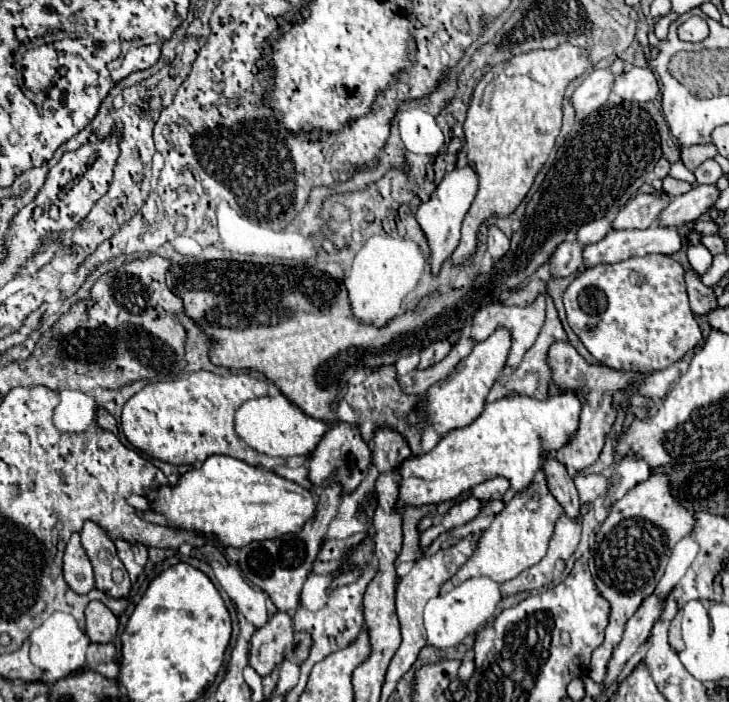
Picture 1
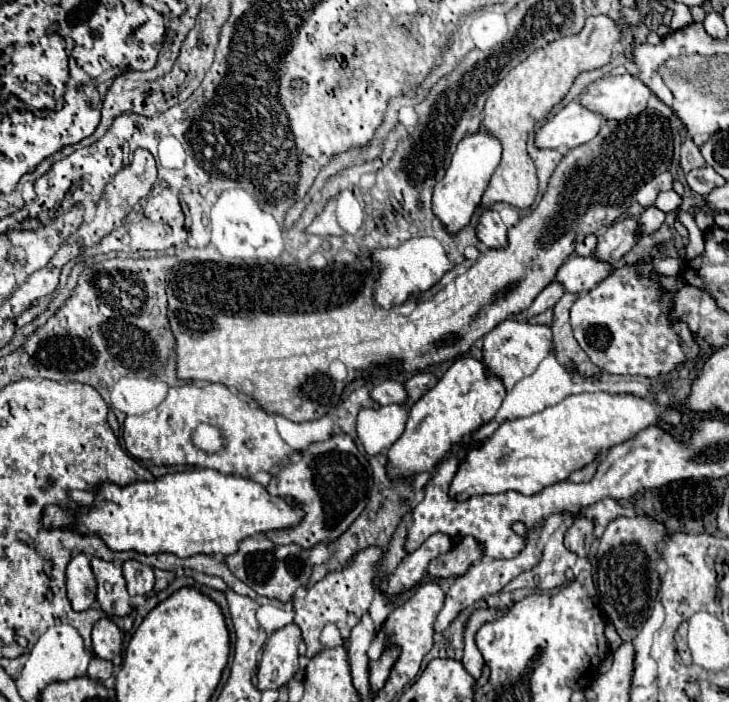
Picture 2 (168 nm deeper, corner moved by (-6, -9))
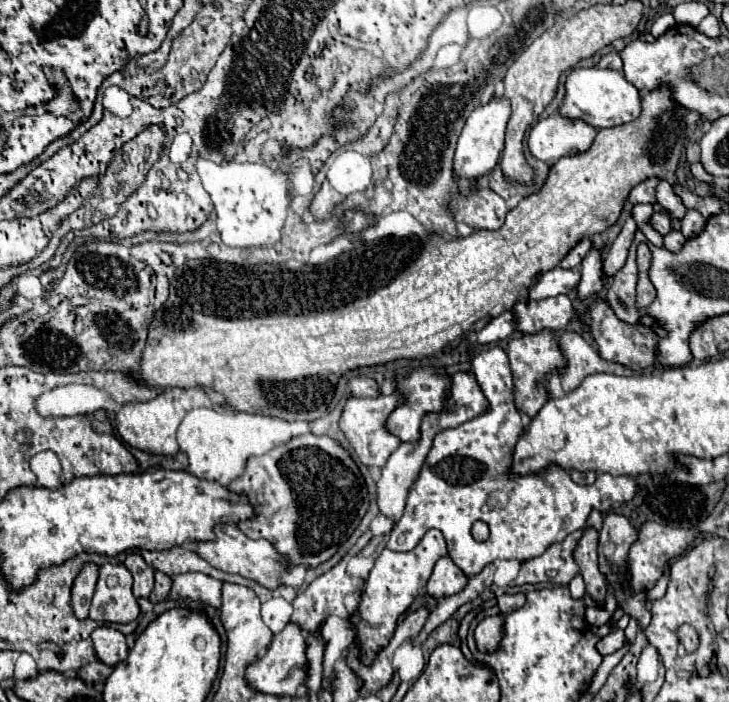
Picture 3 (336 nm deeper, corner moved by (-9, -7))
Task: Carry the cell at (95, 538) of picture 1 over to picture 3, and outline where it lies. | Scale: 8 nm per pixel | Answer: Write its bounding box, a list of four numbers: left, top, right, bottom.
[90,563,140,623]

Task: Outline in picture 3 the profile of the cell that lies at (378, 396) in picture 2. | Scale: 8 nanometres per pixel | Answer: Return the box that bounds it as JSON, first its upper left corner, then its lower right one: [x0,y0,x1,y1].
[348,377,382,397]

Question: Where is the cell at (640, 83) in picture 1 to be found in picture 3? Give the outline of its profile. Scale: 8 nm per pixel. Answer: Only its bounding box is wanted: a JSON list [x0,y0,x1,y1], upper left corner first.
[560,69,640,129]

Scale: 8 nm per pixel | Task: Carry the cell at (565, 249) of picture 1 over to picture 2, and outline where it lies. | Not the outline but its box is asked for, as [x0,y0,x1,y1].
[515,283,565,321]

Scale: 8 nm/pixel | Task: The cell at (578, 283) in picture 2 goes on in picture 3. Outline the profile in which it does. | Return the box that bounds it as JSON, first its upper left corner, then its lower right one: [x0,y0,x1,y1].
[530,267,580,301]

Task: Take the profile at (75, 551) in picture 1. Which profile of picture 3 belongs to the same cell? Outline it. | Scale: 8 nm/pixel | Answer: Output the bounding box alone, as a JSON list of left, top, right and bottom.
[72,563,98,619]

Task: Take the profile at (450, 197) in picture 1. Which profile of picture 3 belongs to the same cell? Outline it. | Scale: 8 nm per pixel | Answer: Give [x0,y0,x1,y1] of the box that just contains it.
[454,99,510,183]

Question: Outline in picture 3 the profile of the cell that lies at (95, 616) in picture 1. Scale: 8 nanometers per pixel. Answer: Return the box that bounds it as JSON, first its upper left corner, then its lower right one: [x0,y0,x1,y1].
[92,625,128,667]

